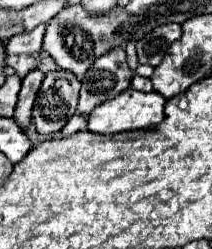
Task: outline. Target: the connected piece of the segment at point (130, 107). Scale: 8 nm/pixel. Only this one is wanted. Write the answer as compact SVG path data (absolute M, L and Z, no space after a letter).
M129 87L117 95L117 99L97 105L97 109L93 109L93 115L89 115L87 129L99 135L145 129L161 123L163 105L165 99L155 91L141 93Z

